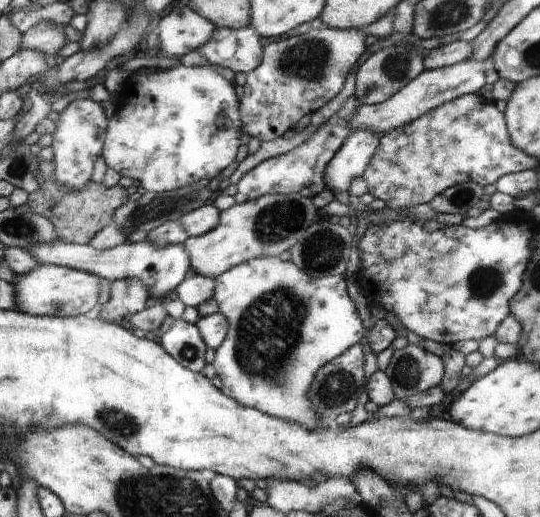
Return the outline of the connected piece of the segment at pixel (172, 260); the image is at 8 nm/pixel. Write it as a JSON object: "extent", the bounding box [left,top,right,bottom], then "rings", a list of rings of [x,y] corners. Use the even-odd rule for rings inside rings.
{"extent":[29,239,191,300],"rings":[[[64,239],[40,242],[32,245],[29,252],[44,264],[76,268],[78,271],[92,273],[100,278],[121,280],[122,278],[138,278],[149,290],[150,298],[162,300],[170,291],[174,291],[181,281],[190,274],[191,265],[183,243],[157,248],[146,240],[135,244],[100,250],[90,244],[75,244]]]}

